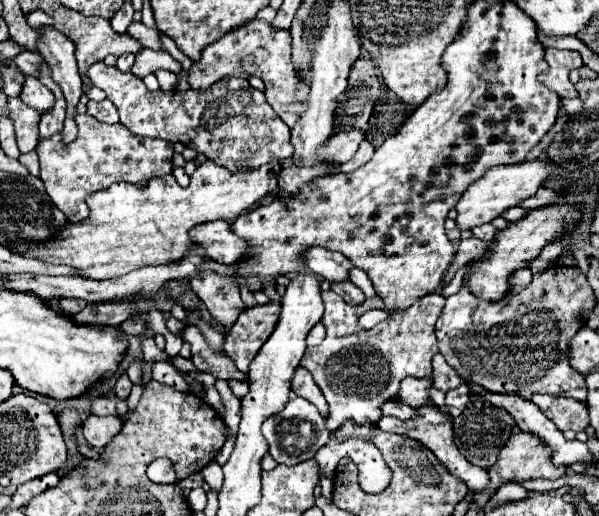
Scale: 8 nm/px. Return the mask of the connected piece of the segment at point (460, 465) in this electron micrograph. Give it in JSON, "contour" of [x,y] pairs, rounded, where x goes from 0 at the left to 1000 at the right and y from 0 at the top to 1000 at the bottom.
{"contour":[[[713,781],[713,785],[699,789],[696,797],[699,797],[699,804],[689,808],[689,812],[683,812],[683,816],[669,816],[669,812],[663,812],[663,808],[636,808],[636,812],[629,816],[629,828],[633,828],[636,835],[646,835],[646,839],[663,839],[663,843],[676,843],[676,847],[686,847],[686,851],[693,851],[693,855],[703,855],[713,870],[723,874],[723,882],[736,893],[736,901],[740,901],[756,924],[770,928],[770,932],[783,944],[783,952],[800,955],[800,952],[813,948],[813,944],[816,944],[816,921],[813,921],[813,913],[810,913],[806,905],[796,905],[796,901],[783,897],[783,893],[766,878],[766,870],[763,870],[763,862],[760,862],[760,855],[756,855],[756,820],[753,820],[753,812],[750,812],[746,804],[740,804],[723,781]]]}

